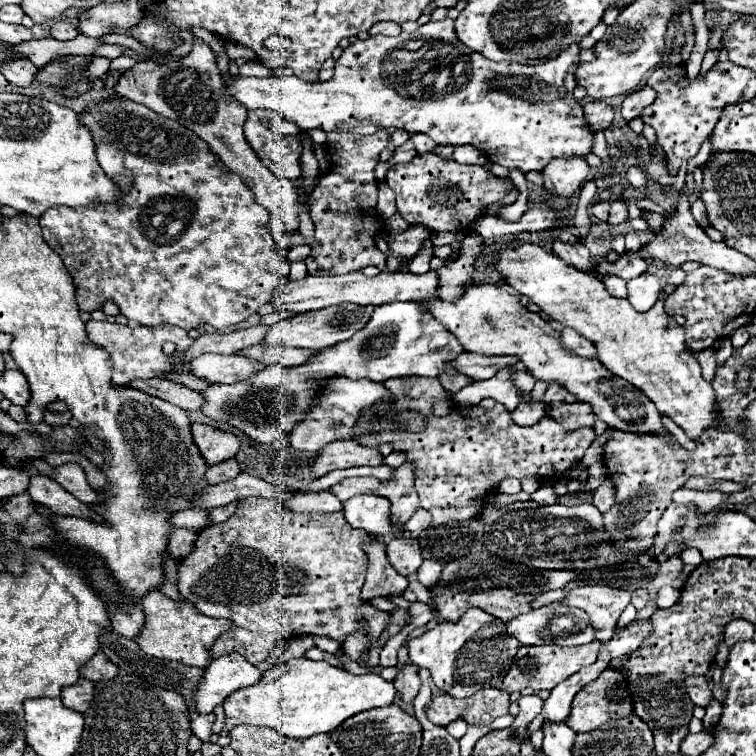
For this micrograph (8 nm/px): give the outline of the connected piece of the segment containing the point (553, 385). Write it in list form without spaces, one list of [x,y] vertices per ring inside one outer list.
[[[551,382],[547,386],[544,402],[548,400],[550,404],[554,404],[554,402],[556,402],[556,398],[560,398],[560,402],[562,402],[562,400],[566,398],[566,394],[568,394],[568,392],[566,392],[566,389],[564,387],[560,386],[556,382]]]

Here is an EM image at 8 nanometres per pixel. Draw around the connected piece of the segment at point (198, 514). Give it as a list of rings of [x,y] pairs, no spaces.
[[[188,508],[188,510],[182,510],[178,514],[172,514],[170,524],[174,528],[188,528],[188,530],[200,532],[210,524],[210,518],[208,518],[206,510],[190,510]]]

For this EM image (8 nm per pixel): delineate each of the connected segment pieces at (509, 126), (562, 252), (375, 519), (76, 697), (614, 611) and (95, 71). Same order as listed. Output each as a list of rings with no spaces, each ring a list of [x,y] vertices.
[[[414,32],[410,34],[400,34],[398,38],[386,38],[386,36],[370,36],[368,40],[356,40],[352,42],[344,52],[342,56],[336,60],[336,74],[328,80],[328,82],[304,82],[296,76],[290,76],[290,78],[276,78],[276,76],[266,76],[266,78],[244,78],[244,76],[230,76],[228,80],[224,80],[224,86],[226,86],[226,92],[238,100],[242,106],[246,106],[248,110],[258,110],[258,108],[270,108],[274,112],[278,112],[282,118],[294,122],[298,128],[302,130],[312,130],[312,128],[320,128],[324,132],[354,132],[354,134],[374,134],[376,130],[380,128],[386,128],[386,130],[396,130],[396,128],[402,128],[410,134],[414,132],[422,132],[422,134],[428,134],[436,144],[446,144],[446,146],[464,146],[464,144],[470,144],[478,150],[482,150],[486,156],[492,158],[492,162],[500,164],[500,166],[506,166],[510,170],[520,170],[522,174],[530,172],[530,170],[544,170],[544,166],[552,160],[552,158],[572,158],[572,156],[588,156],[592,152],[592,146],[594,146],[594,132],[590,130],[588,122],[584,122],[584,112],[582,112],[582,106],[572,98],[572,92],[576,88],[576,80],[574,80],[574,72],[576,72],[576,66],[578,66],[578,54],[580,54],[580,40],[572,42],[570,46],[566,46],[566,50],[554,58],[554,60],[546,60],[542,64],[536,64],[536,66],[524,66],[524,64],[518,64],[518,62],[510,62],[510,60],[504,60],[504,62],[492,62],[488,58],[484,58],[482,54],[476,54],[474,50],[468,50],[462,42],[414,42],[414,48],[408,46],[408,42],[414,42]]]
[[[554,240],[552,252],[580,270],[592,270],[588,260],[588,250],[582,244],[564,244],[562,240]]]
[[[374,494],[352,496],[344,502],[346,522],[354,528],[362,528],[368,534],[380,534],[384,538],[406,536],[404,526],[392,524],[390,520],[390,500]]]
[[[78,678],[76,684],[68,686],[62,690],[62,704],[66,708],[78,710],[78,712],[86,712],[86,708],[92,702],[92,690],[94,690],[94,682],[86,680],[86,678]]]
[[[594,584],[580,586],[568,592],[560,602],[564,606],[586,610],[594,628],[594,640],[608,642],[616,634],[616,624],[622,610],[630,604],[630,592],[604,584]]]
[[[94,56],[92,64],[90,64],[88,72],[86,72],[86,78],[90,78],[90,80],[94,80],[94,78],[102,78],[102,76],[104,76],[104,72],[110,68],[110,62],[112,62],[110,58]]]

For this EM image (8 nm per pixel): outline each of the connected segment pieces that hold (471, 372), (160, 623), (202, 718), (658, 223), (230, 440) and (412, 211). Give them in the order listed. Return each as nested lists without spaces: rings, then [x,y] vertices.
[[[464,352],[460,358],[456,358],[456,372],[472,378],[472,380],[488,380],[492,378],[500,368],[514,366],[518,360],[514,356],[482,356]]]
[[[150,590],[150,594],[146,594],[140,600],[140,606],[146,614],[146,620],[144,620],[144,630],[134,640],[140,646],[140,650],[144,650],[144,654],[160,660],[178,660],[188,666],[206,668],[210,658],[208,652],[210,646],[216,642],[216,638],[222,632],[232,628],[230,620],[216,620],[216,618],[202,616],[200,612],[196,612],[194,606],[188,606],[188,602],[170,600],[158,590]]]
[[[190,704],[188,708],[190,708],[190,710],[188,710],[188,718],[190,718],[190,724],[192,724],[192,732],[194,732],[202,742],[206,742],[206,740],[210,738],[210,734],[212,734],[212,724],[214,724],[214,720],[216,720],[214,712],[210,712],[210,714],[192,714],[192,704]]]
[[[646,212],[646,214],[642,214],[642,218],[648,222],[648,232],[652,232],[652,234],[660,234],[662,232],[664,216],[660,216],[656,212]]]
[[[192,424],[192,438],[208,466],[234,458],[240,448],[240,440],[234,434],[204,424]]]
[[[418,154],[408,164],[396,164],[386,174],[388,186],[396,192],[396,206],[408,224],[424,224],[432,232],[470,232],[482,210],[502,200],[512,182],[498,178],[482,166],[462,166],[442,160],[436,154]]]

